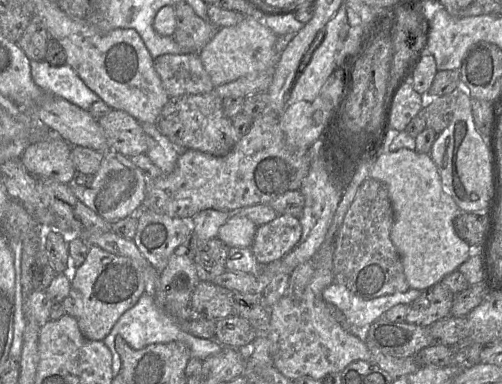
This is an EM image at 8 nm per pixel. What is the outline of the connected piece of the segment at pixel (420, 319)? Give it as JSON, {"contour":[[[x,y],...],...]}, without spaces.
{"contour":[[[439,282],[422,293],[409,306],[406,322],[429,327],[451,313],[454,294],[442,282]]]}

